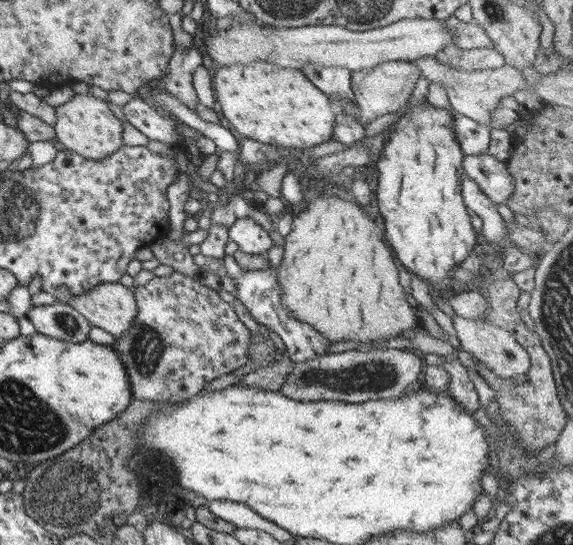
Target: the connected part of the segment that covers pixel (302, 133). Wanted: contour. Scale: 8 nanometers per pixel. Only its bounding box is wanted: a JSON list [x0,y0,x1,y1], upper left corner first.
[212,62,335,149]

